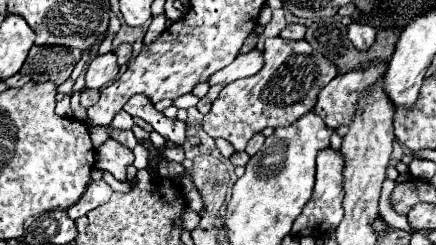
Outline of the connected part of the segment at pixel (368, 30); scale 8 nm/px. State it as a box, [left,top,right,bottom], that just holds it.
[348,24,376,50]

